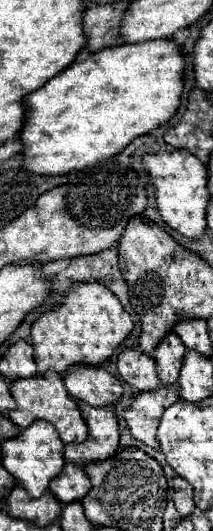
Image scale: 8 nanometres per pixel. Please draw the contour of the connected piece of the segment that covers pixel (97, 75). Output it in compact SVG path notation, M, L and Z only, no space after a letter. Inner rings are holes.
M172 39L122 43L74 61L26 97L22 155L34 175L66 175L124 151L136 137L166 125L180 107L184 57Z

